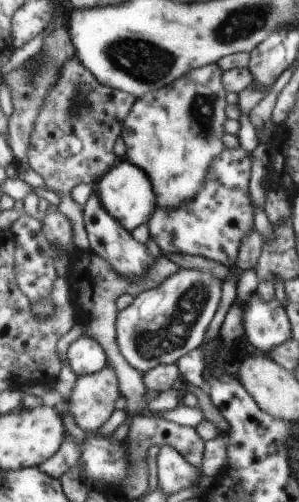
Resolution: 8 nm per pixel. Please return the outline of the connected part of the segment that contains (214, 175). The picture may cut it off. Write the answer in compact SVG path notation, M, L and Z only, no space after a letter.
M240 146L224 148L207 167L203 185L191 200L175 208L156 207L147 228L161 255L202 256L232 269L240 239L252 229L254 213L248 199L248 177L248 153Z

